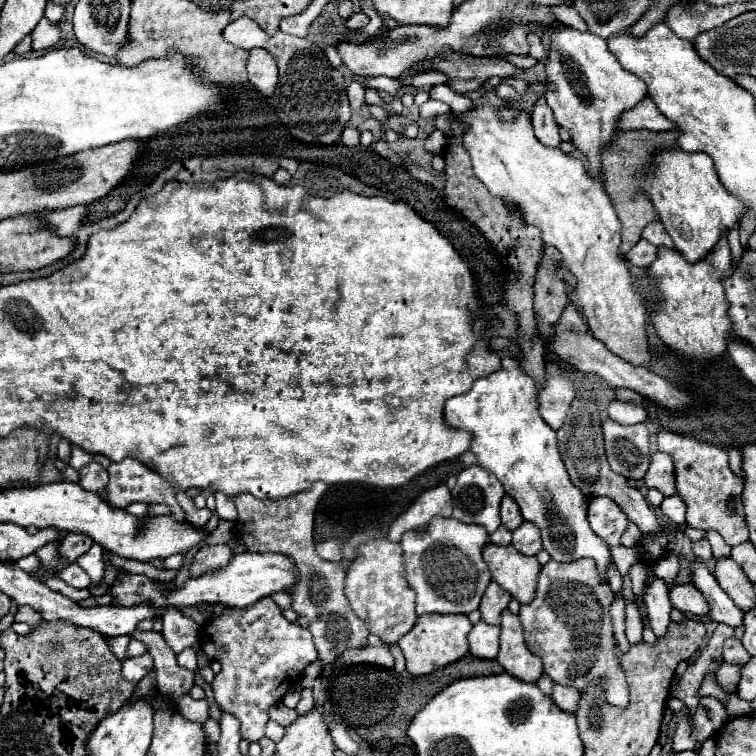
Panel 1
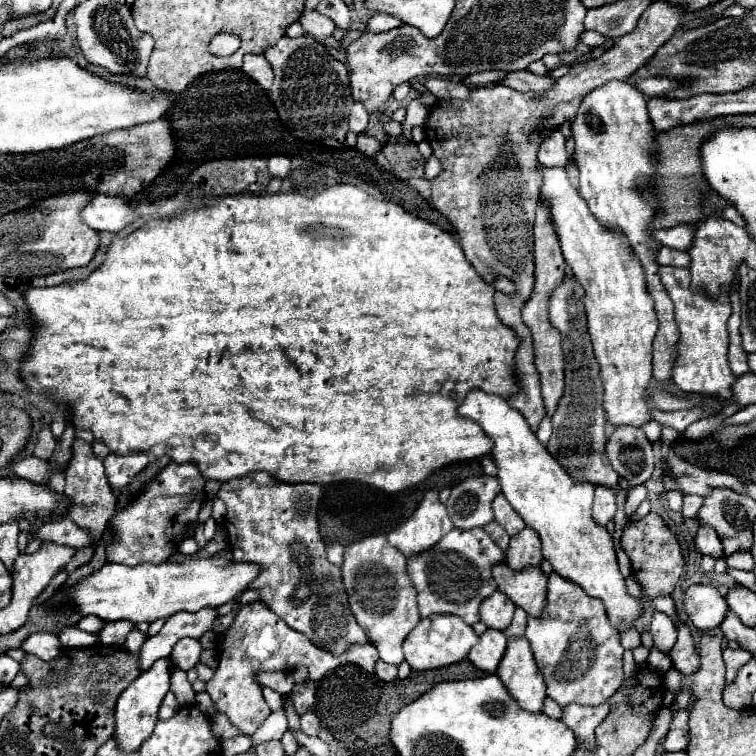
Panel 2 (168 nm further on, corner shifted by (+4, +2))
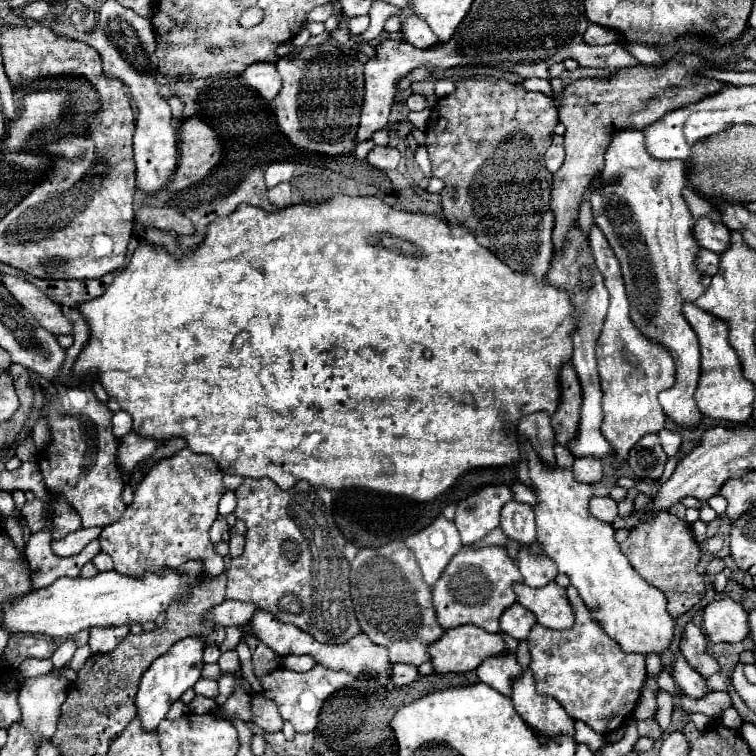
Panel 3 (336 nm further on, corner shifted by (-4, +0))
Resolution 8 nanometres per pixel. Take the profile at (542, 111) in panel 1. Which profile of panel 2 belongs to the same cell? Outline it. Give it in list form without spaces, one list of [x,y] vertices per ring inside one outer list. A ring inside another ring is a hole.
[[[554,131],[550,133],[544,143],[540,145],[540,151],[538,151],[538,161],[540,165],[546,165],[546,167],[564,167],[568,163],[568,153],[566,153],[566,137],[560,133],[560,131]]]

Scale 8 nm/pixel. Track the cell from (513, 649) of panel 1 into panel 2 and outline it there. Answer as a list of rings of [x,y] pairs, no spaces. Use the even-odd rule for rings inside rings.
[[[526,637],[508,639],[508,647],[496,675],[522,709],[530,713],[542,713],[546,699],[544,679],[534,665],[534,655]]]

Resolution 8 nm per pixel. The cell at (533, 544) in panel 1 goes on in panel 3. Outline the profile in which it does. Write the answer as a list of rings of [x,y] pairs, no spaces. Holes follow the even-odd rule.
[[[520,549],[518,553],[518,567],[524,577],[524,583],[530,587],[542,587],[558,575],[556,563],[544,553],[534,553],[530,549]]]

